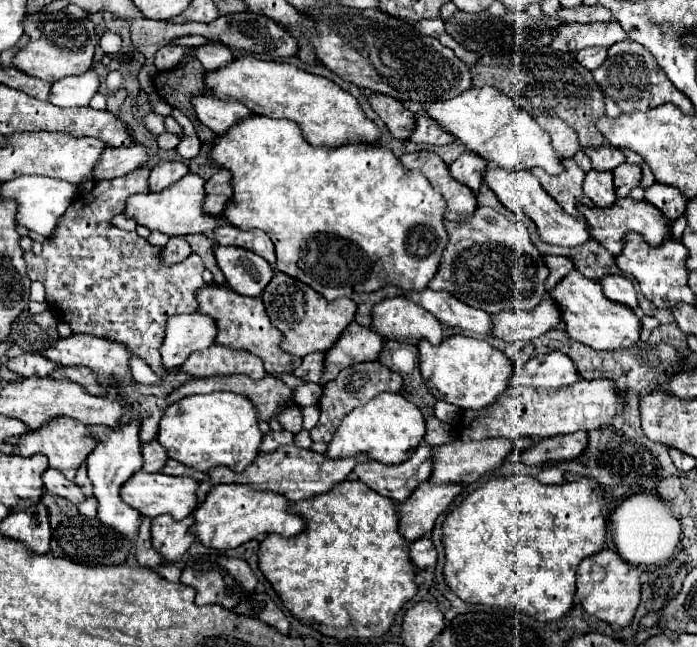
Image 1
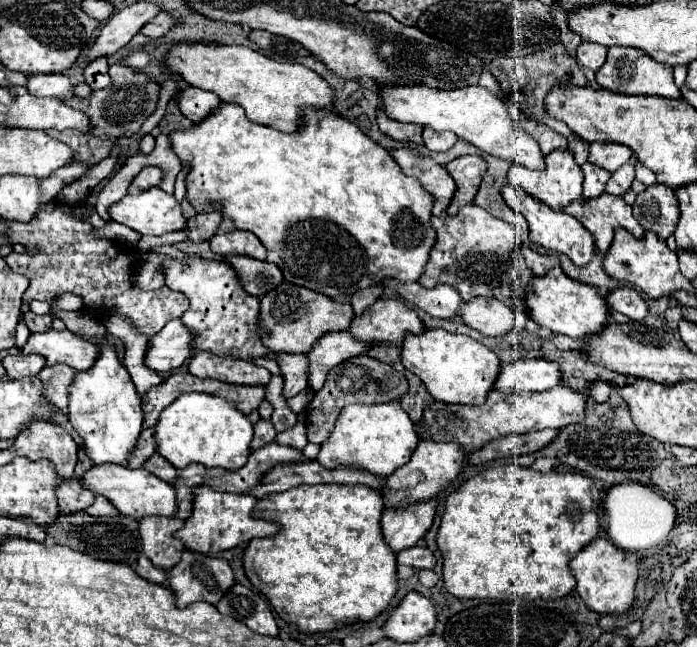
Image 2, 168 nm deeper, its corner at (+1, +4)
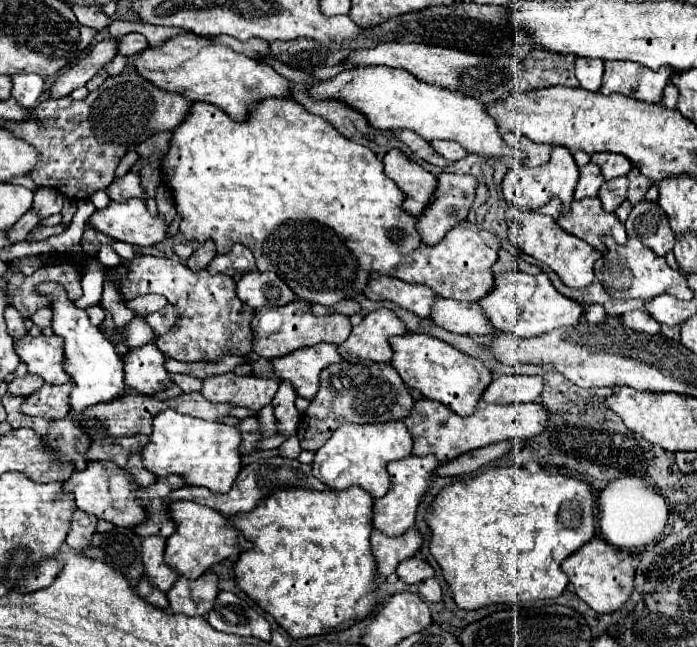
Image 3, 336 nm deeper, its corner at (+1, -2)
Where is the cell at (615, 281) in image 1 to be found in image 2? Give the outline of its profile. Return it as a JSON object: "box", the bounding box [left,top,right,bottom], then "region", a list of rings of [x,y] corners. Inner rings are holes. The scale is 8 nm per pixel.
{"box":[607,287,649,323],"region":[[[619,287],[619,289],[615,289],[615,291],[609,293],[609,299],[607,301],[609,301],[609,305],[613,309],[617,309],[623,315],[627,315],[631,321],[641,323],[649,315],[647,303],[643,301],[643,297],[635,289]]]}

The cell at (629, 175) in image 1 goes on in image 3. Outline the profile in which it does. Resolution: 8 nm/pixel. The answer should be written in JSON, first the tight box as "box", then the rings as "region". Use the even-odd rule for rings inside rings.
{"box":[599,177,627,211],"region":[[[627,177],[605,181],[599,189],[599,199],[605,211],[615,211],[625,201],[625,197],[627,197]]]}

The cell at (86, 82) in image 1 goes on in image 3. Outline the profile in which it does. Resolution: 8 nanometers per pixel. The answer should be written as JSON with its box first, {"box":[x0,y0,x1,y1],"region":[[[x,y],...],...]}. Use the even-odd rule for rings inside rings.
{"box":[13,73,47,109],"region":[[[21,73],[21,75],[13,75],[13,97],[17,99],[19,105],[33,109],[39,103],[39,97],[43,91],[47,91],[45,79],[41,75],[35,73]]]}

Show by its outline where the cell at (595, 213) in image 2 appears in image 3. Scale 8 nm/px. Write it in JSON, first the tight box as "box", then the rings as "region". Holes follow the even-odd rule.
{"box":[537,197,627,253],"region":[[[597,197],[573,201],[569,211],[557,203],[547,203],[537,211],[553,217],[567,233],[587,241],[601,253],[605,253],[605,243],[601,241],[601,237],[605,235],[611,235],[619,245],[627,243],[625,225],[617,219],[615,213],[607,213],[605,209],[601,209],[601,201]]]}

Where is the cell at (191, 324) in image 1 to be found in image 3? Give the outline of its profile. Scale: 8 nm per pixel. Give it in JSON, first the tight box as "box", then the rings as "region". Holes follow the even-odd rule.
{"box":[123,343,171,395],"region":[[[147,343],[139,349],[131,349],[123,357],[125,363],[125,385],[141,395],[153,395],[157,391],[167,389],[171,381],[171,373],[165,369],[165,355],[155,347],[155,343]]]}

